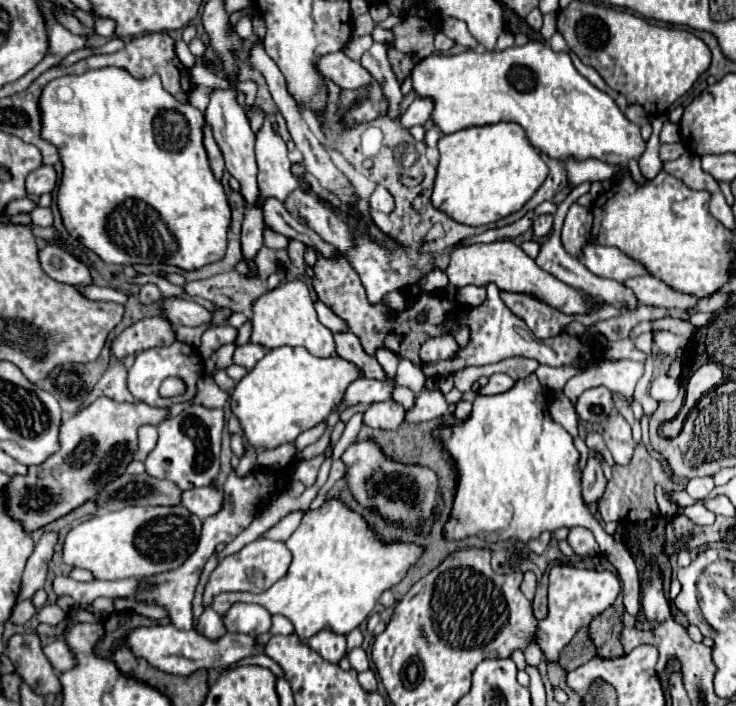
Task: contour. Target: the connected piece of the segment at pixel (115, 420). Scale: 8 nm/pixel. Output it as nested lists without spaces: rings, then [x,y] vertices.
[[[98,398],[62,424],[60,450],[56,454],[40,466],[28,466],[26,476],[12,476],[6,488],[10,516],[20,520],[28,532],[34,532],[36,528],[64,516],[68,506],[74,510],[86,500],[92,500],[100,488],[124,474],[126,464],[132,460],[136,450],[138,428],[144,424],[158,426],[164,418],[168,418],[168,408],[152,408],[144,402],[114,402],[110,398]]]

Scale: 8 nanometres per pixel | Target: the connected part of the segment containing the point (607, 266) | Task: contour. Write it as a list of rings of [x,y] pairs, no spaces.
[[[588,244],[588,248],[584,248],[582,262],[596,276],[612,278],[616,282],[626,282],[632,276],[648,274],[648,270],[638,260],[626,256],[622,250],[614,246]]]

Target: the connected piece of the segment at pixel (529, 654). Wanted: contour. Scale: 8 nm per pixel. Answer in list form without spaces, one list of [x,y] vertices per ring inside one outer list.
[[[530,642],[530,644],[526,646],[524,656],[526,656],[526,664],[528,664],[528,666],[538,666],[540,660],[542,660],[542,652],[540,652],[540,648],[536,646],[536,642]]]

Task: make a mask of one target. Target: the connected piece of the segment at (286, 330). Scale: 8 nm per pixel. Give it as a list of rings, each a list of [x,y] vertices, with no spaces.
[[[284,280],[274,290],[264,292],[252,304],[252,338],[250,342],[262,344],[268,350],[278,346],[304,346],[314,356],[332,356],[336,354],[336,344],[332,332],[320,324],[310,290],[302,280]]]

